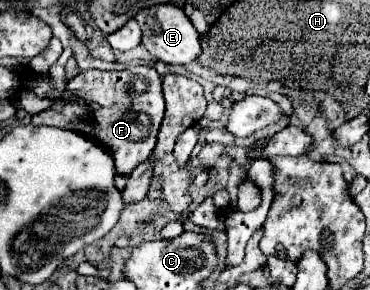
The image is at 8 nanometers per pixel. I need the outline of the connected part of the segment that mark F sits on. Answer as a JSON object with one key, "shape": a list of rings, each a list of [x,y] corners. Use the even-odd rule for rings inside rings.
{"shape":[[[131,66],[127,70],[85,70],[77,74],[61,92],[59,100],[49,110],[33,116],[35,126],[57,126],[89,136],[105,146],[113,160],[115,170],[121,176],[129,176],[141,162],[145,162],[153,144],[157,144],[157,132],[163,120],[165,102],[161,96],[161,76],[149,66]]]}

